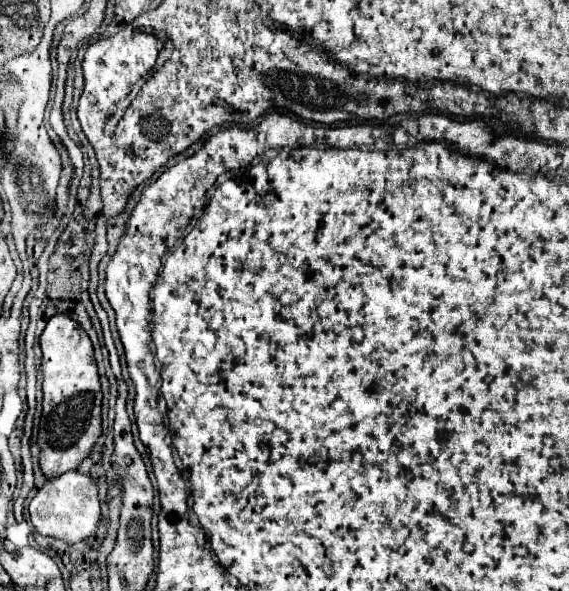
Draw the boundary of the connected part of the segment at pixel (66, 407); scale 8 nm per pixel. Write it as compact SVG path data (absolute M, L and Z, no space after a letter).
M57 313L47 321L41 333L43 349L43 415L39 423L41 469L47 479L59 477L63 471L77 469L93 451L101 435L101 383L93 357L93 343L85 329L65 313Z

